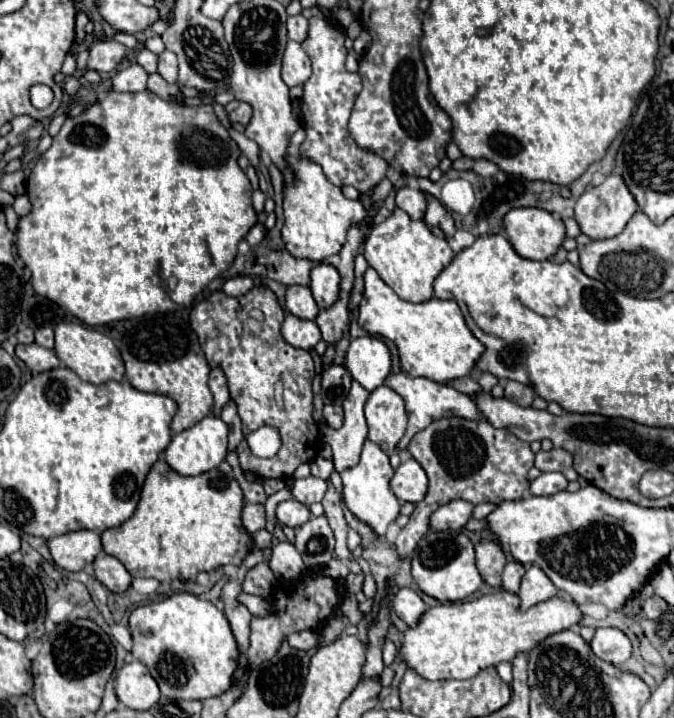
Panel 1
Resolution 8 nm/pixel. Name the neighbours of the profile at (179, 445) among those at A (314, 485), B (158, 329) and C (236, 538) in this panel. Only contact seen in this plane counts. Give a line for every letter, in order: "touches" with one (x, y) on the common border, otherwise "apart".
A: apart
B: touches (193, 425)
C: touches (182, 473)

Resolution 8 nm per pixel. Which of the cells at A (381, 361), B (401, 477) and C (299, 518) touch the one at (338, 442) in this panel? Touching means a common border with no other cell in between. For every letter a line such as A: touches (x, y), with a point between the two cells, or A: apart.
A: touches (362, 385)
B: apart
C: apart

